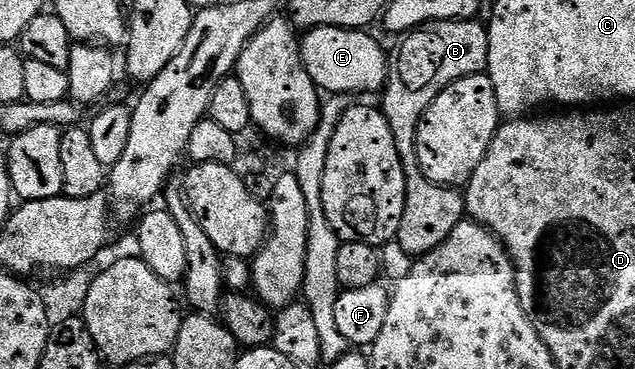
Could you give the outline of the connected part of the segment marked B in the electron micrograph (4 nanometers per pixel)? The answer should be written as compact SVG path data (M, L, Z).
M481 20L435 21L412 33L405 34L398 58L393 58L388 69L386 88L381 94L380 108L392 127L392 139L396 139L396 151L402 156L406 176L406 202L400 219L396 240L404 251L417 259L431 253L464 219L466 202L457 188L437 185L420 171L416 135L418 124L431 103L452 83L462 77L486 73L490 35Z

